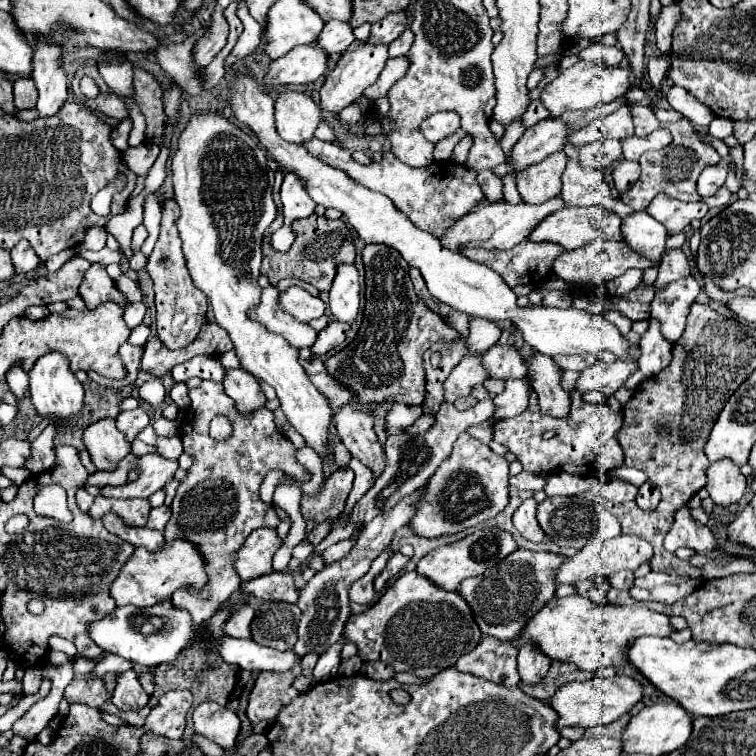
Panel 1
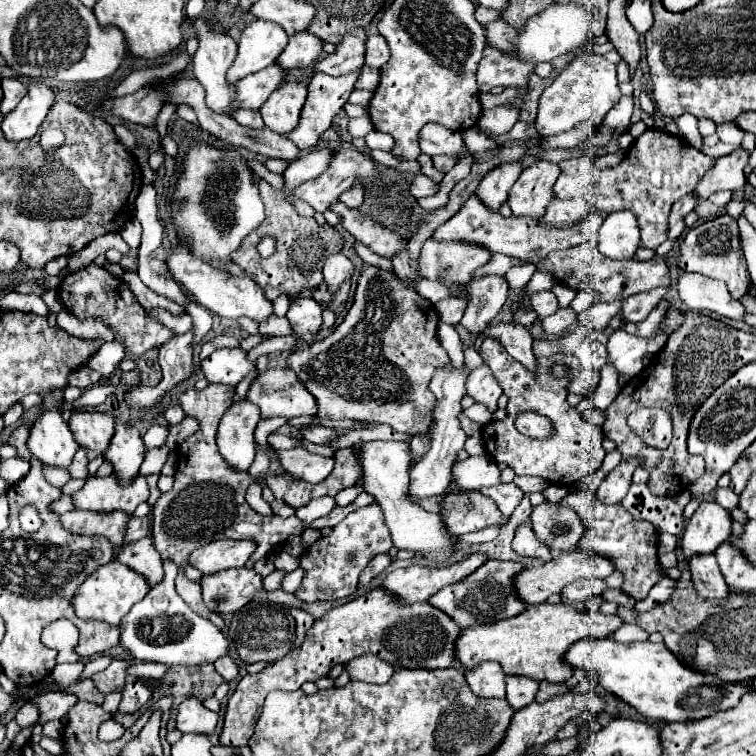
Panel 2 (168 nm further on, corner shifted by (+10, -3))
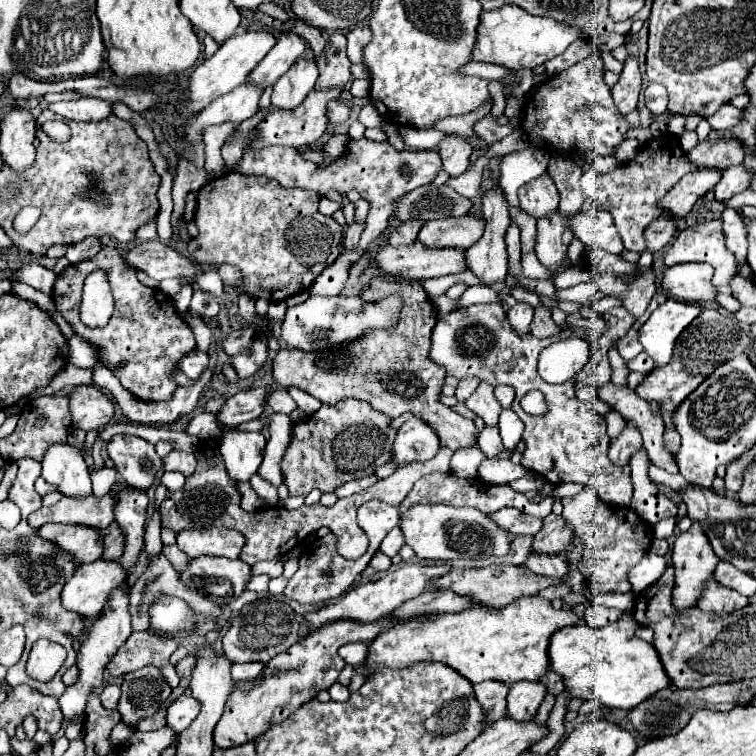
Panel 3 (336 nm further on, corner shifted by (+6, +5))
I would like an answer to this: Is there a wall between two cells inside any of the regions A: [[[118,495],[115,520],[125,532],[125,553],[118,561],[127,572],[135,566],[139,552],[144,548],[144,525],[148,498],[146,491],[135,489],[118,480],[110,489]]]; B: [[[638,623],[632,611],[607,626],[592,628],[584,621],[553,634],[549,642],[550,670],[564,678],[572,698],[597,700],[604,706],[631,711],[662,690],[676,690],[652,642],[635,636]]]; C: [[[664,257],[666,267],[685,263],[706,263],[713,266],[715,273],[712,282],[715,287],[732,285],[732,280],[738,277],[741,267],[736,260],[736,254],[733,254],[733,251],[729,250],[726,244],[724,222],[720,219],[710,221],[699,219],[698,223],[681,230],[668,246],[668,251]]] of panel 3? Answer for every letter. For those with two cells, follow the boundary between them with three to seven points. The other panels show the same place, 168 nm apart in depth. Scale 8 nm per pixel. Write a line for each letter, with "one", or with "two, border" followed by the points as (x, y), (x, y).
A: one
B: one
C: one

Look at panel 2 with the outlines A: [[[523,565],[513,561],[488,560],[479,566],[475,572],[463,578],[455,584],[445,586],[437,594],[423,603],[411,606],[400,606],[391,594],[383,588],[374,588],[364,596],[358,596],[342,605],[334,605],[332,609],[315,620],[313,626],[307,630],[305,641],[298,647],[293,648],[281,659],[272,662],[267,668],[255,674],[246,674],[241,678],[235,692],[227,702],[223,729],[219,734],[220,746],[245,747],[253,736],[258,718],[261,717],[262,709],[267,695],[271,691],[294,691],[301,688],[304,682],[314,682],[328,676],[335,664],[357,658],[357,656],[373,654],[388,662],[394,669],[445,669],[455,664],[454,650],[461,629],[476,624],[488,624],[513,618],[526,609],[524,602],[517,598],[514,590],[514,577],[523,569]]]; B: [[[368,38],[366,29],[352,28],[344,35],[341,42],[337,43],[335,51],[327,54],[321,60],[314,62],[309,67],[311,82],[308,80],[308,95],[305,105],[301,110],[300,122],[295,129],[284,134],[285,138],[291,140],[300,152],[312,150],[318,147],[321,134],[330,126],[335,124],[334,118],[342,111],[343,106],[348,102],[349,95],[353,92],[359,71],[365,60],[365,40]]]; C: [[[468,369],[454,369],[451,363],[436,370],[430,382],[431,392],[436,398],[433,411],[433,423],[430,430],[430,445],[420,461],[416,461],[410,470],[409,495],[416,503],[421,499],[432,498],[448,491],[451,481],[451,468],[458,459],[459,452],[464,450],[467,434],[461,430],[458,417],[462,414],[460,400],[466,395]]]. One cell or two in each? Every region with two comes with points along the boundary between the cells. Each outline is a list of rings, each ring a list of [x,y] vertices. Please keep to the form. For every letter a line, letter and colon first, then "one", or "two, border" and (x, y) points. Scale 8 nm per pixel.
A: two, border (426, 602), (443, 611), (461, 628)
B: two, border (359, 69), (337, 76), (321, 71), (311, 74)
C: one

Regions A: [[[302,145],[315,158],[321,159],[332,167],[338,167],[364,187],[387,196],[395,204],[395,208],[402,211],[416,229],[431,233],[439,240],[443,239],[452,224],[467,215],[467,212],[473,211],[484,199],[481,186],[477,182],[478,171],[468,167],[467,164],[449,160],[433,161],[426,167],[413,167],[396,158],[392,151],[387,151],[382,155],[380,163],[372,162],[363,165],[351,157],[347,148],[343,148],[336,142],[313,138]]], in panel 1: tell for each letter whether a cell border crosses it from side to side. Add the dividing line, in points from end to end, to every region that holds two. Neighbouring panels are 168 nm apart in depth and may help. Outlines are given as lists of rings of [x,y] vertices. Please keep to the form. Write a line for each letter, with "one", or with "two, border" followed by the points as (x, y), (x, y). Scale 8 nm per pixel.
A: one

